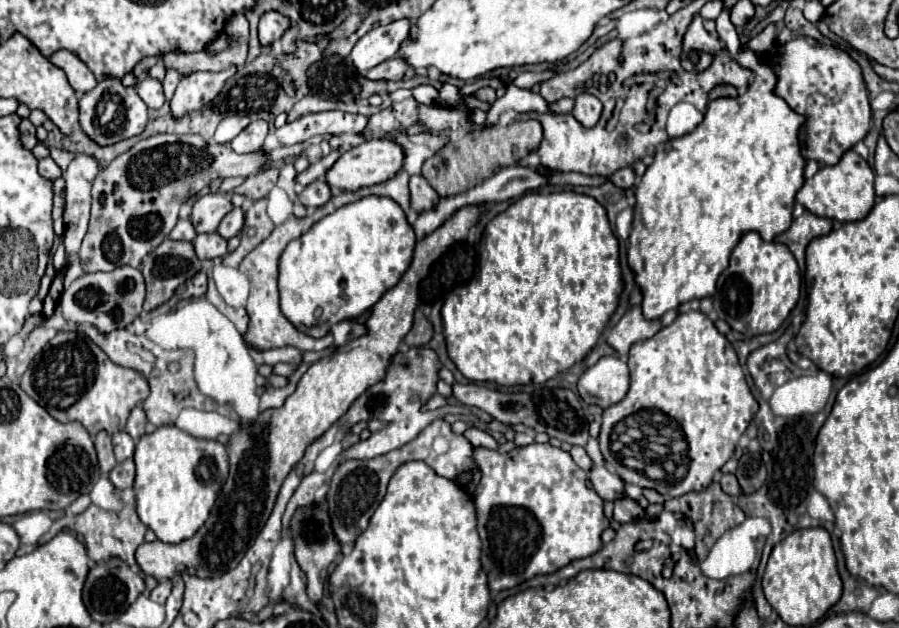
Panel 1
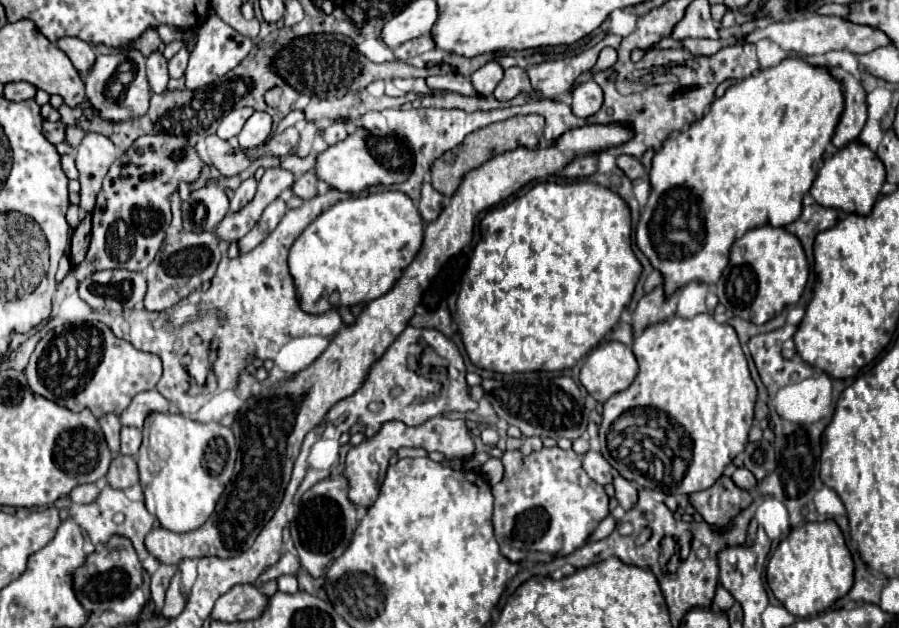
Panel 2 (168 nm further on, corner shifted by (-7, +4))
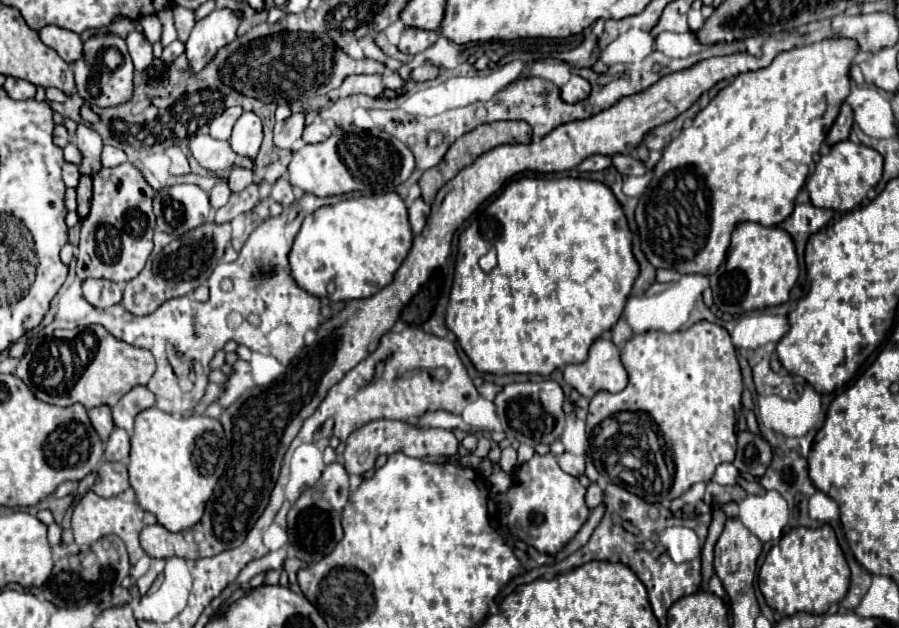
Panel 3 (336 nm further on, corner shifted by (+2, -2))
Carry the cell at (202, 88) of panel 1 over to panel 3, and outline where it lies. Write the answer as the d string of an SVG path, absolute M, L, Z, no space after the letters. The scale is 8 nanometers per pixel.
M217 8L195 24L187 40L187 58L193 70L201 70L215 52L235 40L239 18L231 8Z

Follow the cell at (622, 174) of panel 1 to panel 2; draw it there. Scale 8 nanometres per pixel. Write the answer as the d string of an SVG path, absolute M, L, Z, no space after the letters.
M618 156L618 158L616 158L616 164L618 164L618 168L620 168L630 180L636 180L636 178L642 178L642 176L644 176L644 168L642 168L642 164L640 164L638 158Z

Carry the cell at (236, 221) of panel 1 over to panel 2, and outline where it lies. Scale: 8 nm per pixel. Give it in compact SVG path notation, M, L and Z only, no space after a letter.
M248 178L246 182L242 182L240 188L234 192L234 198L230 200L230 212L240 212L248 202L252 202L256 194L256 186L258 182L254 178Z

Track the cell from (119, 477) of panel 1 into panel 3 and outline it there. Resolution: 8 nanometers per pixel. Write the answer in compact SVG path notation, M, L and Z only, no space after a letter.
M103 462L99 468L99 478L93 484L93 492L103 498L117 496L129 488L129 476L127 466L123 462Z

